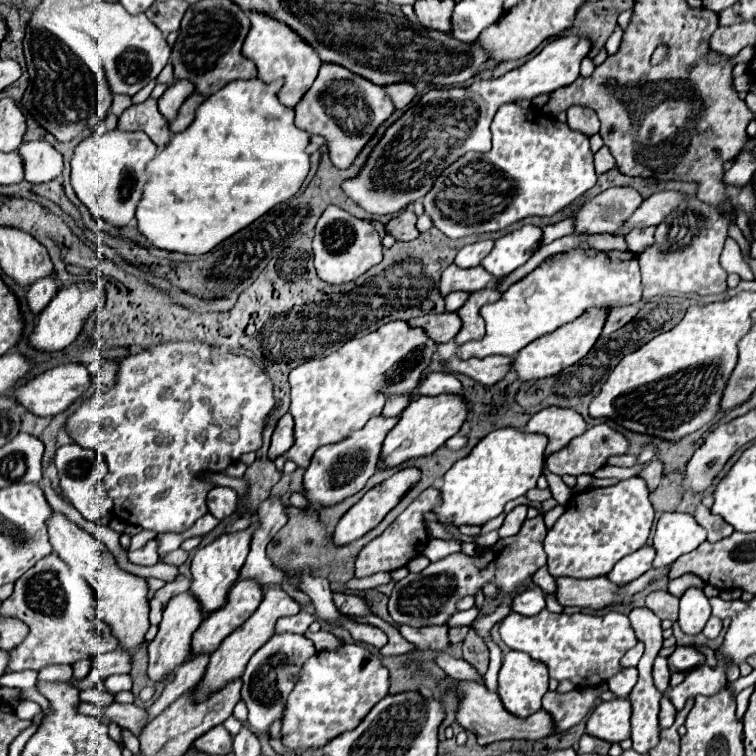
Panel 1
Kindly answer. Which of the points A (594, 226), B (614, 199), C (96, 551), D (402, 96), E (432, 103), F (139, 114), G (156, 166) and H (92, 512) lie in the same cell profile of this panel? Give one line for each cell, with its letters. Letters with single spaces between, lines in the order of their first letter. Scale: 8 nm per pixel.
A B
C
D
E
F
G
H

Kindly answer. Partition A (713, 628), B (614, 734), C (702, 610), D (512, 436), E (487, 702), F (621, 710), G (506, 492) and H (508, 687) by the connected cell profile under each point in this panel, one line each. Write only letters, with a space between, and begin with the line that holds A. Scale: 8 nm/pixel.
A
B F
C
D G
E
H

